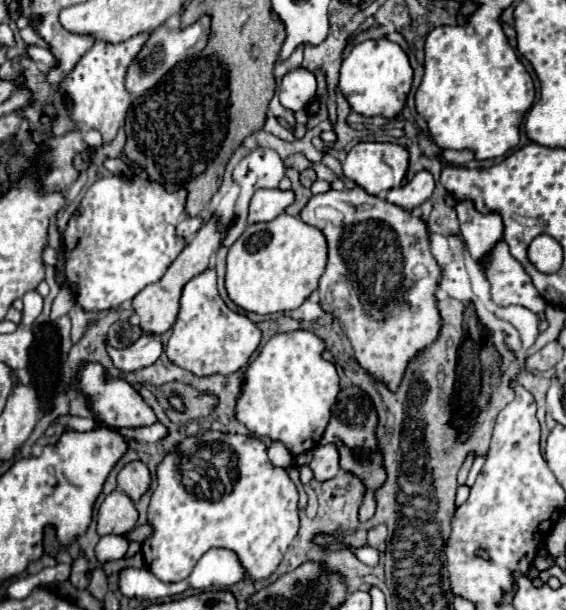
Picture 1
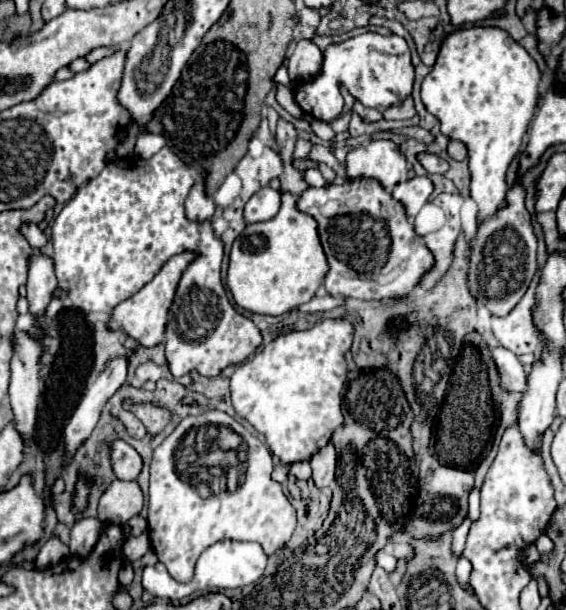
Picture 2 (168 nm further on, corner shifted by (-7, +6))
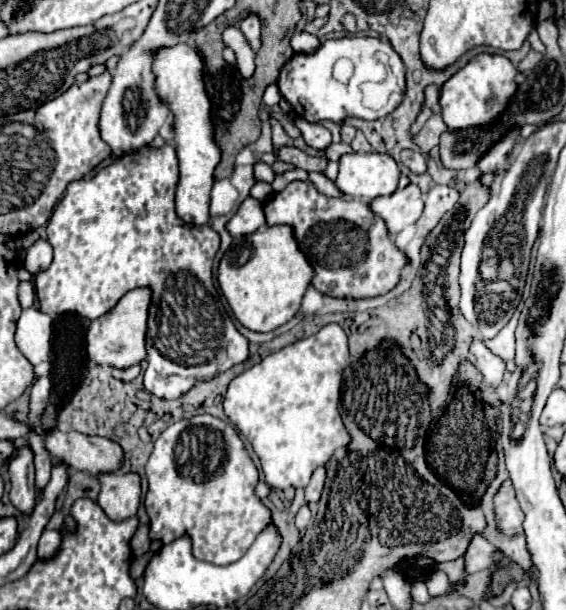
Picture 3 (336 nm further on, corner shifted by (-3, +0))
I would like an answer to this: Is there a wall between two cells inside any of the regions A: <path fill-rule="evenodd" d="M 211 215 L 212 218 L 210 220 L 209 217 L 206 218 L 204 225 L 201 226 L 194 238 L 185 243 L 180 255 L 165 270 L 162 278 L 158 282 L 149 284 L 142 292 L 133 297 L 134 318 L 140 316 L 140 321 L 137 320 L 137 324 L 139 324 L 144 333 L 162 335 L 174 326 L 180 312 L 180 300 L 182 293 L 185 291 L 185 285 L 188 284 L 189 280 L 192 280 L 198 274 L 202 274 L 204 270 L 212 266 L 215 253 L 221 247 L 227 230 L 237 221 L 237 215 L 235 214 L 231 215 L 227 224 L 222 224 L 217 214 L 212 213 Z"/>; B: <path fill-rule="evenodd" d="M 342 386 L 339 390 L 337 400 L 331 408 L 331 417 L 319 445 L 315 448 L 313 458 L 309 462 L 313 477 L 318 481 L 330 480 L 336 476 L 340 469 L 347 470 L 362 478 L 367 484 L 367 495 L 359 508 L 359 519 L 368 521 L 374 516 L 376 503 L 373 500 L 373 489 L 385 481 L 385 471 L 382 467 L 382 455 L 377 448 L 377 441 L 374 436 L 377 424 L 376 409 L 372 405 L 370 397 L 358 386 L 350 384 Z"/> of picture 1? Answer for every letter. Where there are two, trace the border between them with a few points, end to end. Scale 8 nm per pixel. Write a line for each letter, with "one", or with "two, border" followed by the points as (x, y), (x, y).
A: one
B: two, border (319, 445), (330, 442), (335, 445), (339, 455), (338, 463), (341, 468)

